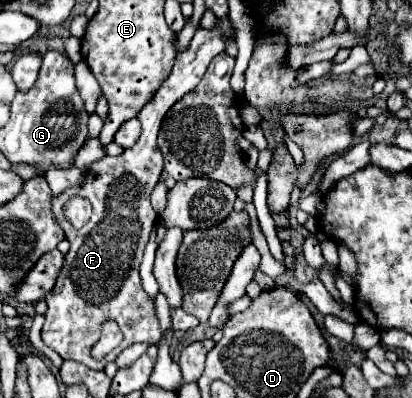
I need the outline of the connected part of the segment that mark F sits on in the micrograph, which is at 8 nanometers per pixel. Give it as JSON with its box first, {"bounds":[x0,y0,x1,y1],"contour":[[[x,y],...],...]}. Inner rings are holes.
{"bounds":[42,20,234,370],"contour":[[[218,20],[214,30],[200,28],[196,30],[190,46],[180,50],[174,62],[170,76],[164,80],[160,90],[152,96],[152,100],[140,110],[138,120],[142,124],[142,132],[138,142],[132,148],[126,148],[120,156],[104,156],[86,170],[84,182],[76,188],[69,188],[58,196],[52,196],[52,212],[54,217],[70,242],[70,250],[64,256],[64,264],[60,268],[56,286],[52,288],[50,296],[46,296],[46,322],[42,328],[42,342],[56,350],[64,360],[80,362],[92,370],[104,370],[108,362],[114,362],[122,350],[136,344],[158,344],[162,338],[160,322],[156,316],[154,300],[146,294],[140,284],[138,266],[142,262],[142,254],[150,236],[158,214],[150,206],[152,188],[158,184],[162,174],[162,154],[156,146],[156,136],[162,118],[166,112],[184,96],[188,94],[198,82],[202,80],[210,60],[224,52],[224,34],[234,36],[234,28],[230,20]],[[72,196],[88,198],[92,202],[92,218],[88,220],[82,230],[72,230],[62,208]],[[116,318],[120,322],[120,330],[124,330],[122,343],[102,362],[96,362],[88,350],[100,336],[100,322]]]}

